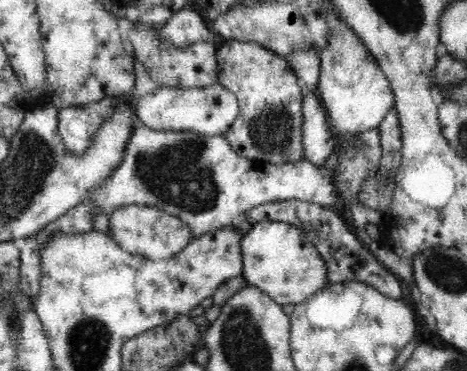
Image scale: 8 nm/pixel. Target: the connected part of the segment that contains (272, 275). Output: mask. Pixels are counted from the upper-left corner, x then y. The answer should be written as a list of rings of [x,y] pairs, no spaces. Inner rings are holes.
[[[258,221],[253,229],[243,236],[241,253],[242,276],[248,284],[258,287],[281,306],[297,305],[331,284],[327,280],[326,262],[307,235],[293,224]]]

